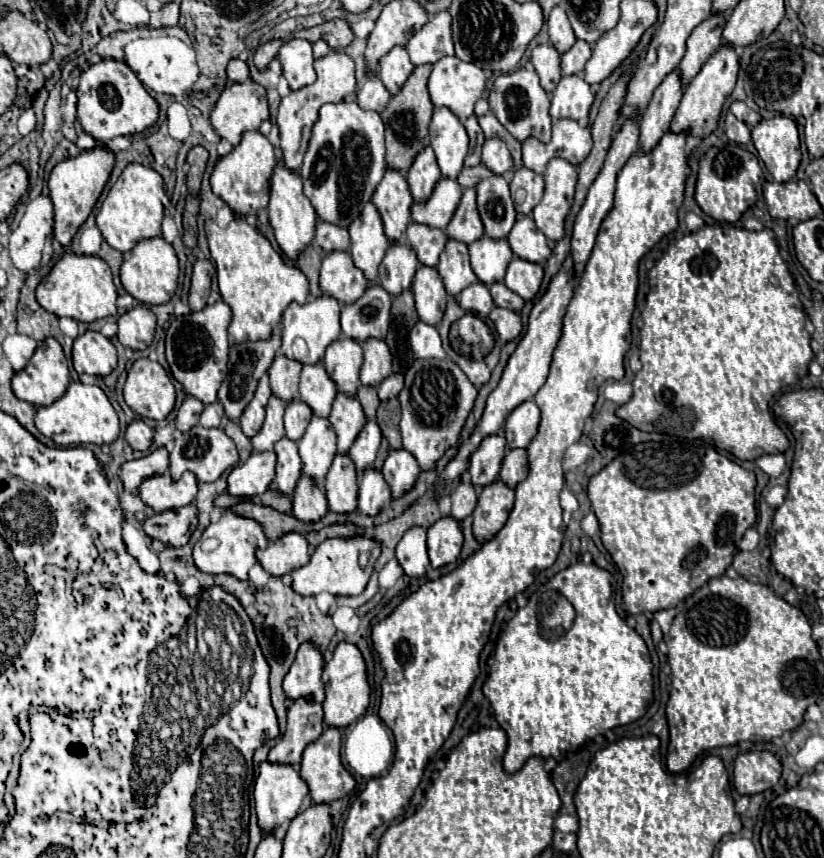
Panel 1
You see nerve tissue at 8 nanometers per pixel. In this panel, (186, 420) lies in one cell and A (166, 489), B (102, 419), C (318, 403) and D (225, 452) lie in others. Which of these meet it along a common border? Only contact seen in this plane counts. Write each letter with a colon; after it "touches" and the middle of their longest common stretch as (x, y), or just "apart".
A: apart
B: apart
C: apart
D: touches (189, 430)

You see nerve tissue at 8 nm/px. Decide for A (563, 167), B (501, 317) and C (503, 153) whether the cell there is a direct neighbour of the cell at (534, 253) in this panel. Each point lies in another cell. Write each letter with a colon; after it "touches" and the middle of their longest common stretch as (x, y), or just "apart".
A: touches (539, 230)
B: apart
C: apart

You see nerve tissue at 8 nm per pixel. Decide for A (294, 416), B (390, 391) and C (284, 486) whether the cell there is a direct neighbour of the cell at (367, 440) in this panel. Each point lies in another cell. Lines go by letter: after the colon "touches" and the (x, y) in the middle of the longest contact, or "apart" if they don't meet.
A: apart
B: apart
C: apart

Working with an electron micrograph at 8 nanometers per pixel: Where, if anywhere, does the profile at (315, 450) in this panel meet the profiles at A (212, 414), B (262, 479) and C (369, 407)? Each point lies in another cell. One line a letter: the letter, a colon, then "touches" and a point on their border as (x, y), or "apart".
A: apart
B: apart
C: apart

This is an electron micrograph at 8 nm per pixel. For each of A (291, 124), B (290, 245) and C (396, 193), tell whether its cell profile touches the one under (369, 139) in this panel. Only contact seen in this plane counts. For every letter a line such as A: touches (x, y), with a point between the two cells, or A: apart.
A: touches (312, 129)
B: touches (307, 197)
C: touches (378, 185)

